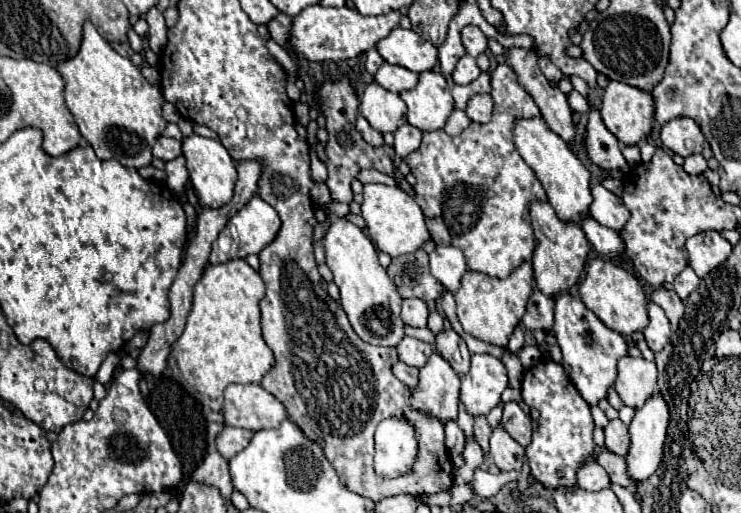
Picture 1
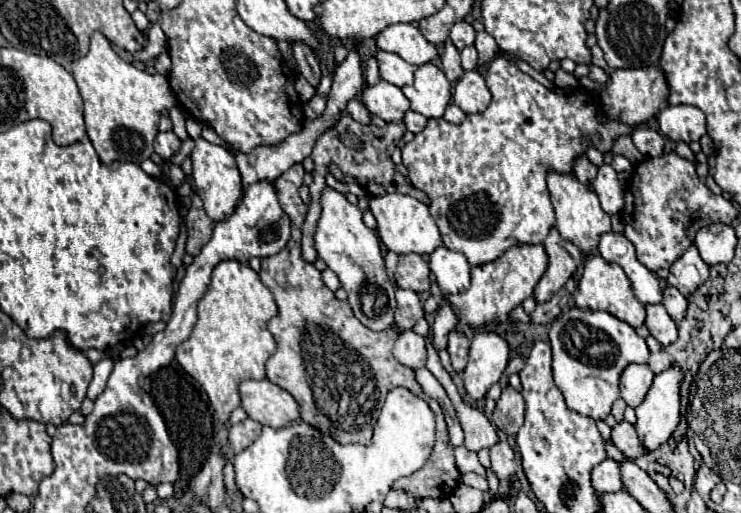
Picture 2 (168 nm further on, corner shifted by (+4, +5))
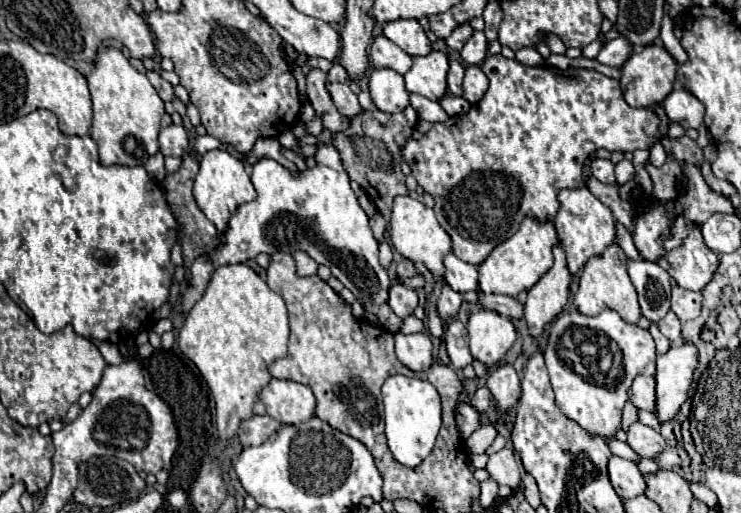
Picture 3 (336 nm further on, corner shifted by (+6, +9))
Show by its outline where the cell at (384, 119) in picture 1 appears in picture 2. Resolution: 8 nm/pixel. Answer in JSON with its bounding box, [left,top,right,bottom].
[361,80,409,122]

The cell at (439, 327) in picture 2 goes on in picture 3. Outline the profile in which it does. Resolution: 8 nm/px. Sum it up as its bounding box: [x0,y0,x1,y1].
[437,284,477,320]

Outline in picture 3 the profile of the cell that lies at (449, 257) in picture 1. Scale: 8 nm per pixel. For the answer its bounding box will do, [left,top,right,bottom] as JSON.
[445,252,479,294]

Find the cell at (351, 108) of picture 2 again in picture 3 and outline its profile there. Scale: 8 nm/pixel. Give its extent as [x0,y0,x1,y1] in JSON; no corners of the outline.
[327,82,361,116]

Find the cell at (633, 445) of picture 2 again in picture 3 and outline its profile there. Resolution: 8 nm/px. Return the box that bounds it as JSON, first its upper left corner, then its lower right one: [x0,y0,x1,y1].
[627,422,667,458]

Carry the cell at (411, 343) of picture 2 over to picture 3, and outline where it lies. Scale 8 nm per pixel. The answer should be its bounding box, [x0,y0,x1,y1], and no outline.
[395,334,433,372]

